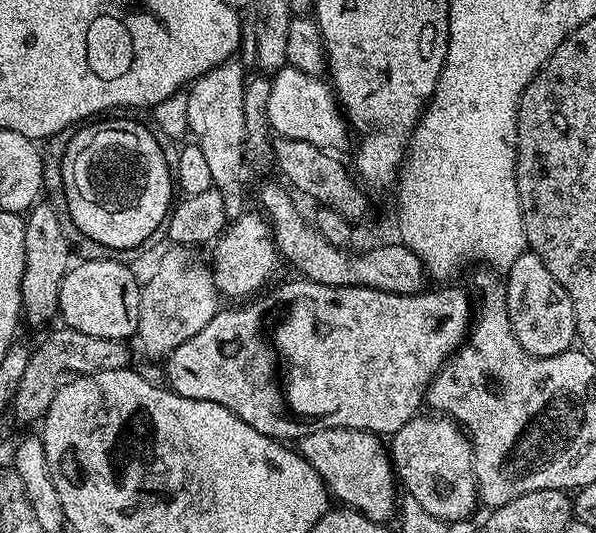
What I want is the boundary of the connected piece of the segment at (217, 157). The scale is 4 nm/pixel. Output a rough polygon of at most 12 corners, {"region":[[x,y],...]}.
{"region":[[225,60],[190,85],[187,120],[213,185],[245,181],[247,71]]}

